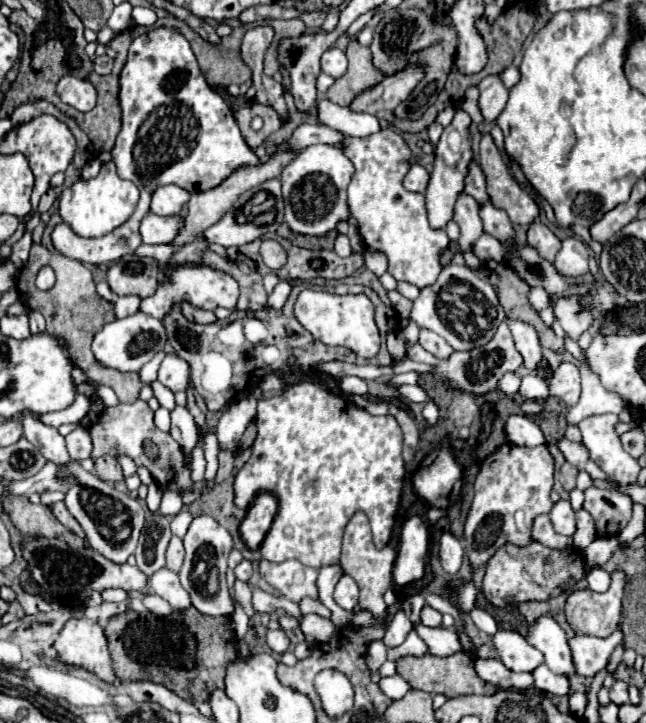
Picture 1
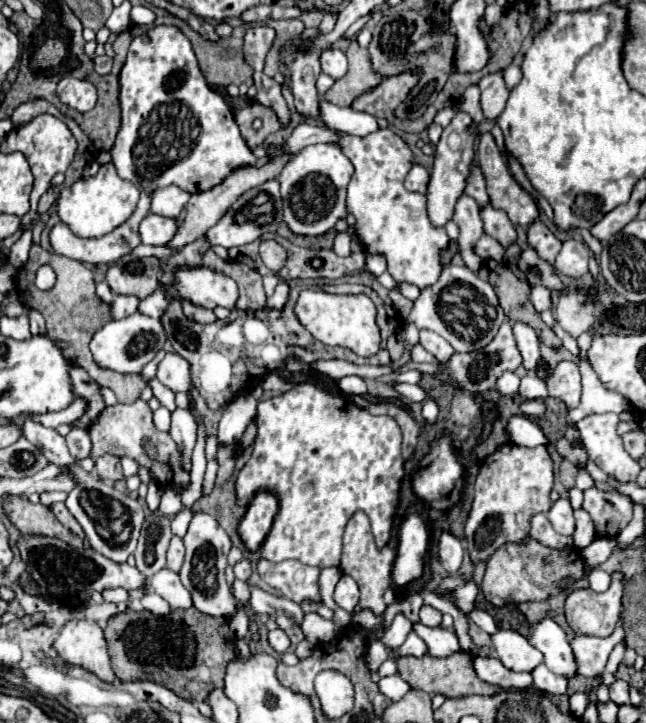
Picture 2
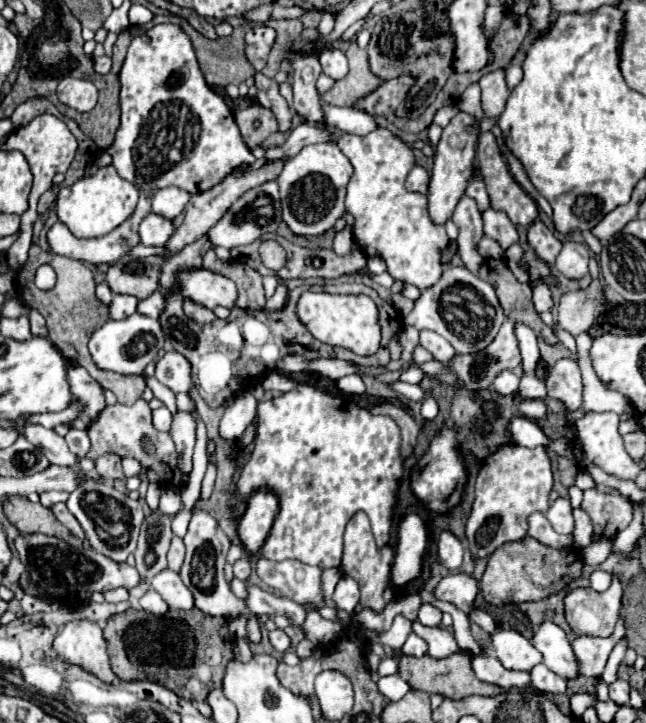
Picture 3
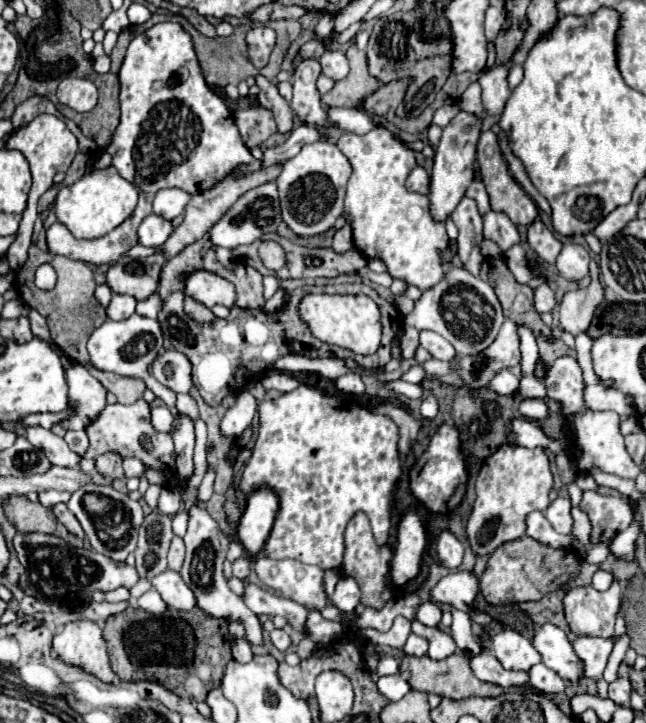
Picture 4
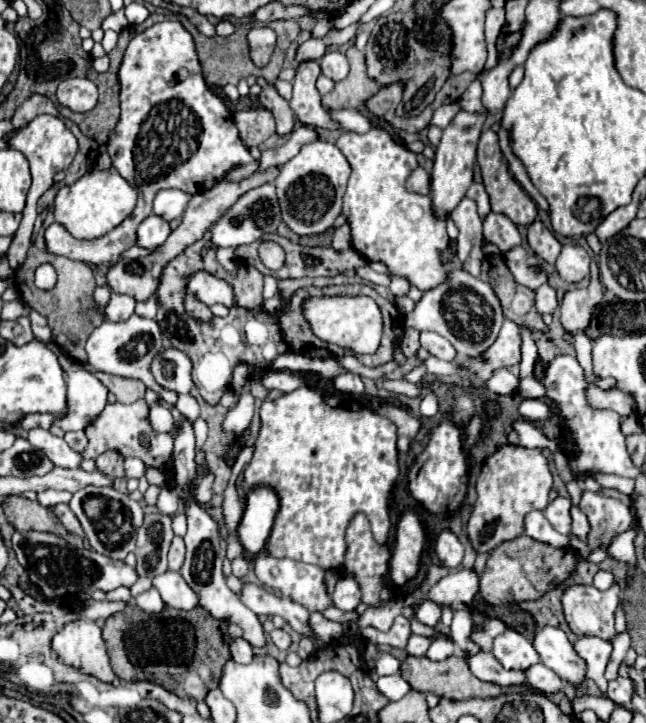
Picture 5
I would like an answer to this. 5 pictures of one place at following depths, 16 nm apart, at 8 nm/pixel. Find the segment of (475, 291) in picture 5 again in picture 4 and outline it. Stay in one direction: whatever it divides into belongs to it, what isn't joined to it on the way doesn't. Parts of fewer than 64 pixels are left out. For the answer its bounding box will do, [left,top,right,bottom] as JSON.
[404,268,504,356]

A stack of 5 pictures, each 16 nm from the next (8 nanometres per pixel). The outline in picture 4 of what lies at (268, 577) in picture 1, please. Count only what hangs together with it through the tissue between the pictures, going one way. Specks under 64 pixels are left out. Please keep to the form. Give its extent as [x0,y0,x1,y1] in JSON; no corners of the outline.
[256,552,330,610]

